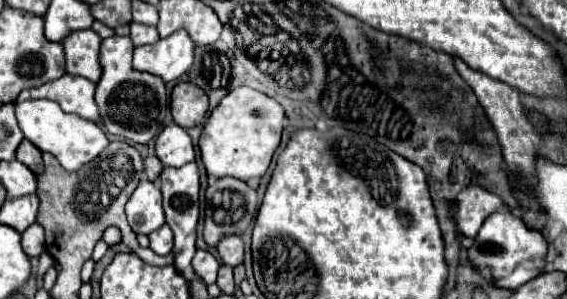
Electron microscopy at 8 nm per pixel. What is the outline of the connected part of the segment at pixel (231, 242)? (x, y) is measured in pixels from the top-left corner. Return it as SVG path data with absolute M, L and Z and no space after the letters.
M226 236L218 242L218 254L224 264L228 266L238 266L244 262L244 242L240 236Z

